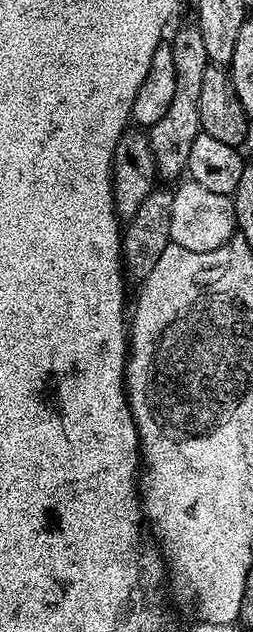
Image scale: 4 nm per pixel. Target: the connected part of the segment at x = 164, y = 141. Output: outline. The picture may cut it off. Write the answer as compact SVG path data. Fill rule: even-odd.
M195 25L180 27L176 36L170 39L174 53L174 101L170 109L166 109L166 117L155 123L150 129L148 141L152 146L157 176L162 180L179 180L185 174L190 157L190 145L194 145L194 137L202 134L198 117L198 97L202 90L202 73L209 67L206 57L206 45L202 45L202 33Z

